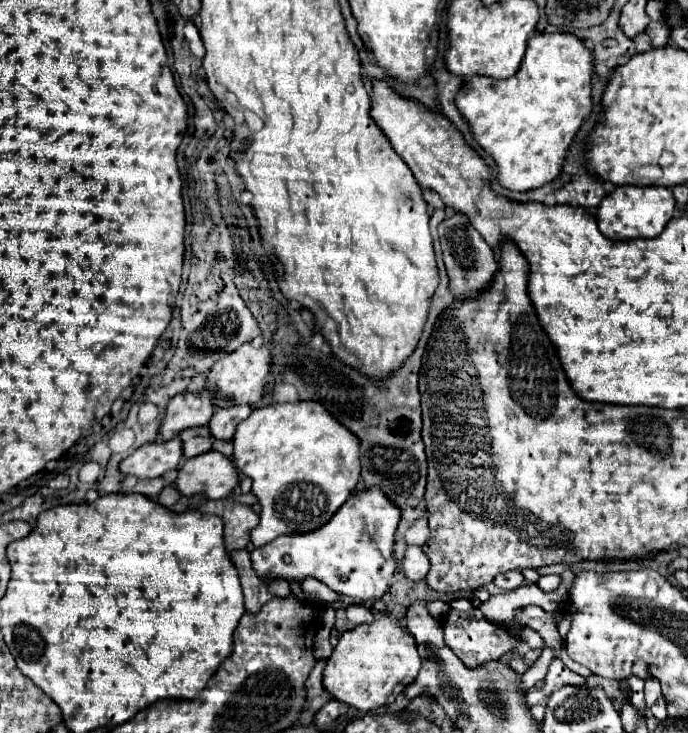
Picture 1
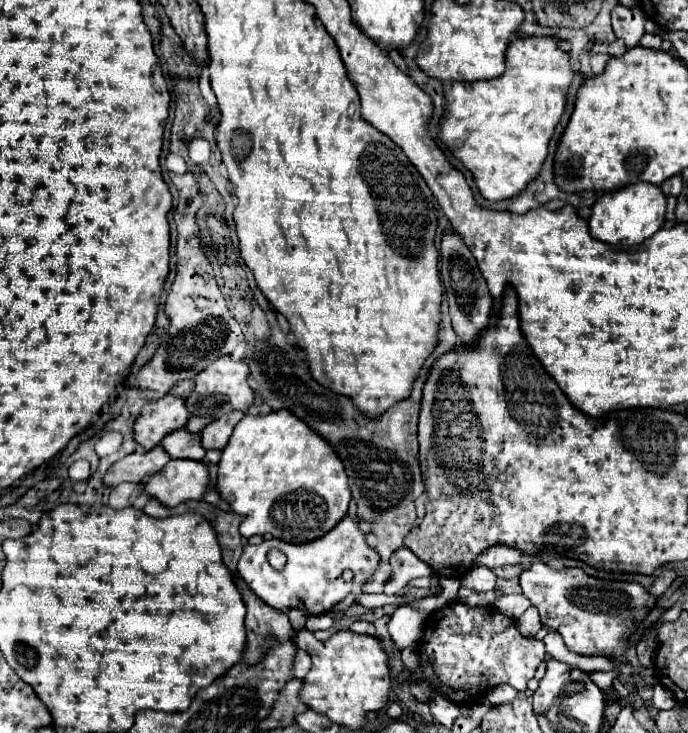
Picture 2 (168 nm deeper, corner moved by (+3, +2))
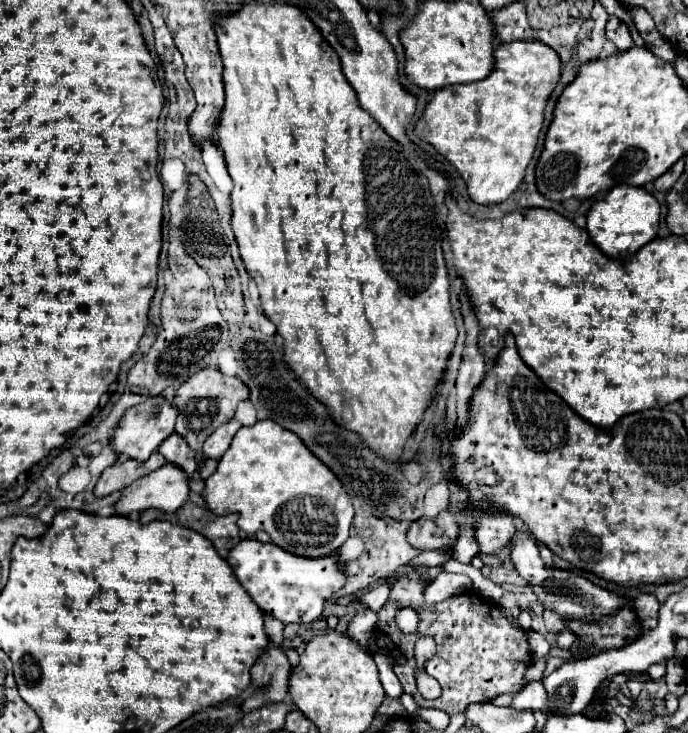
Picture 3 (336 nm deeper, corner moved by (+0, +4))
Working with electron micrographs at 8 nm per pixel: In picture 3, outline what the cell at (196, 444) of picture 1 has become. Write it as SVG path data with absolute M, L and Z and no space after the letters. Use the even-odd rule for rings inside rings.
M172 433L160 447L158 451L166 457L168 463L174 463L178 467L182 467L188 475L192 475L198 469L196 463L196 451L186 443L186 439L178 433Z

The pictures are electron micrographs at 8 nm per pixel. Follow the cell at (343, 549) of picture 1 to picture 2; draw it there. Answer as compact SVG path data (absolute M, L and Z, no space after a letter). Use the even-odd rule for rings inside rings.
M345 517L325 537L311 543L291 545L279 539L267 539L259 545L245 545L237 569L249 589L269 607L283 613L301 609L305 615L323 615L345 599L347 593L359 593L361 585L377 569L377 563L379 555L367 545L367 535L359 529L359 523ZM271 547L281 549L287 555L287 563L281 571L273 569L267 561L267 551Z

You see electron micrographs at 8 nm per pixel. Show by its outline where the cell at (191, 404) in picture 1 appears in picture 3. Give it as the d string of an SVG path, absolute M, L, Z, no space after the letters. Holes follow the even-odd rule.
M162 395L158 397L148 397L144 403L128 409L118 425L118 429L114 431L114 437L110 439L110 443L114 445L114 449L118 453L124 453L136 461L146 461L152 451L158 449L158 445L174 433L174 423L176 423L176 417L178 417L178 409L166 401Z

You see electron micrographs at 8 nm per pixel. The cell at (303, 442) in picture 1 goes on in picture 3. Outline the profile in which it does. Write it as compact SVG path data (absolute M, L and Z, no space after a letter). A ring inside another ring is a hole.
M264 419L234 435L214 475L206 479L204 499L216 515L238 513L238 527L244 533L266 531L284 551L320 557L342 547L354 517L352 499L328 469L294 431Z

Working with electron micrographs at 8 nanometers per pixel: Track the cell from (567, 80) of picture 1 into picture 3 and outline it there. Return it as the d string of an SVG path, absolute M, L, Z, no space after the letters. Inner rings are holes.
M540 41L500 43L494 57L494 71L486 79L434 91L414 129L458 169L472 201L482 205L506 201L522 183L544 125L546 103L562 77L558 53Z

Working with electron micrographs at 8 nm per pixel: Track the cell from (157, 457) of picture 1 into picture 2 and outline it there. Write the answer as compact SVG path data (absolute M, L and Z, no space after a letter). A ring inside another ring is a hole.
M161 445L153 447L147 453L131 453L109 467L109 471L103 477L103 483L105 487L115 487L125 481L143 483L145 477L157 473L167 461L169 455L161 449Z

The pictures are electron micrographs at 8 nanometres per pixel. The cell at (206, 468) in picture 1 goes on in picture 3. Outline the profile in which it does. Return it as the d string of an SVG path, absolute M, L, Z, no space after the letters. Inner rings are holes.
M166 463L164 467L122 489L122 497L116 503L116 513L132 515L150 507L174 513L190 497L188 483L190 477L184 469L176 467L174 463Z

